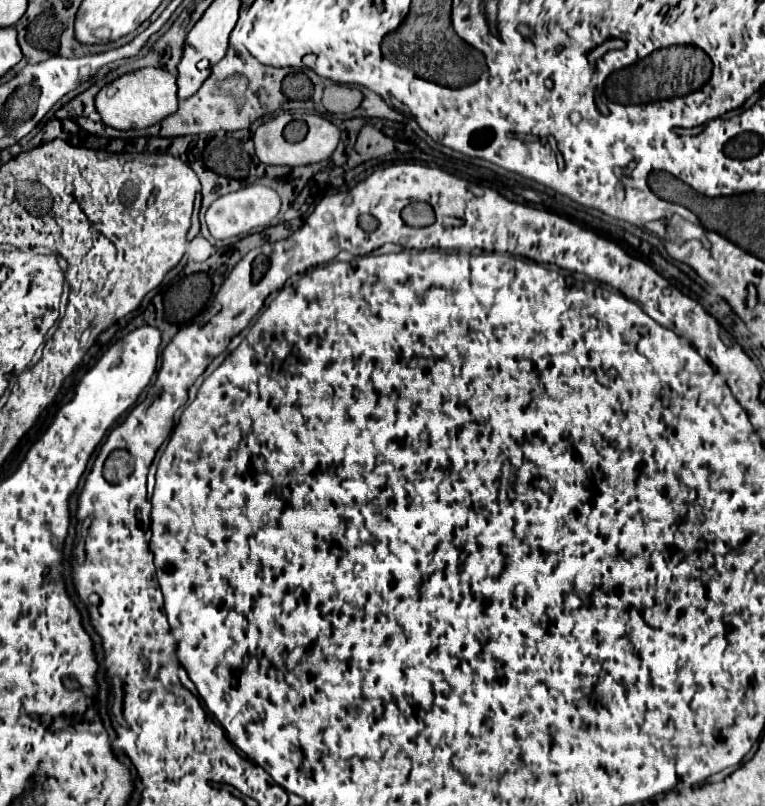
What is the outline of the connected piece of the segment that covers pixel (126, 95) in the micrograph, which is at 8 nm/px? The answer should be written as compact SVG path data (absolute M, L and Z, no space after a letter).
M161 68L135 70L101 88L99 94L95 96L95 106L97 112L101 114L101 120L111 128L117 130L149 128L177 112L177 78Z

